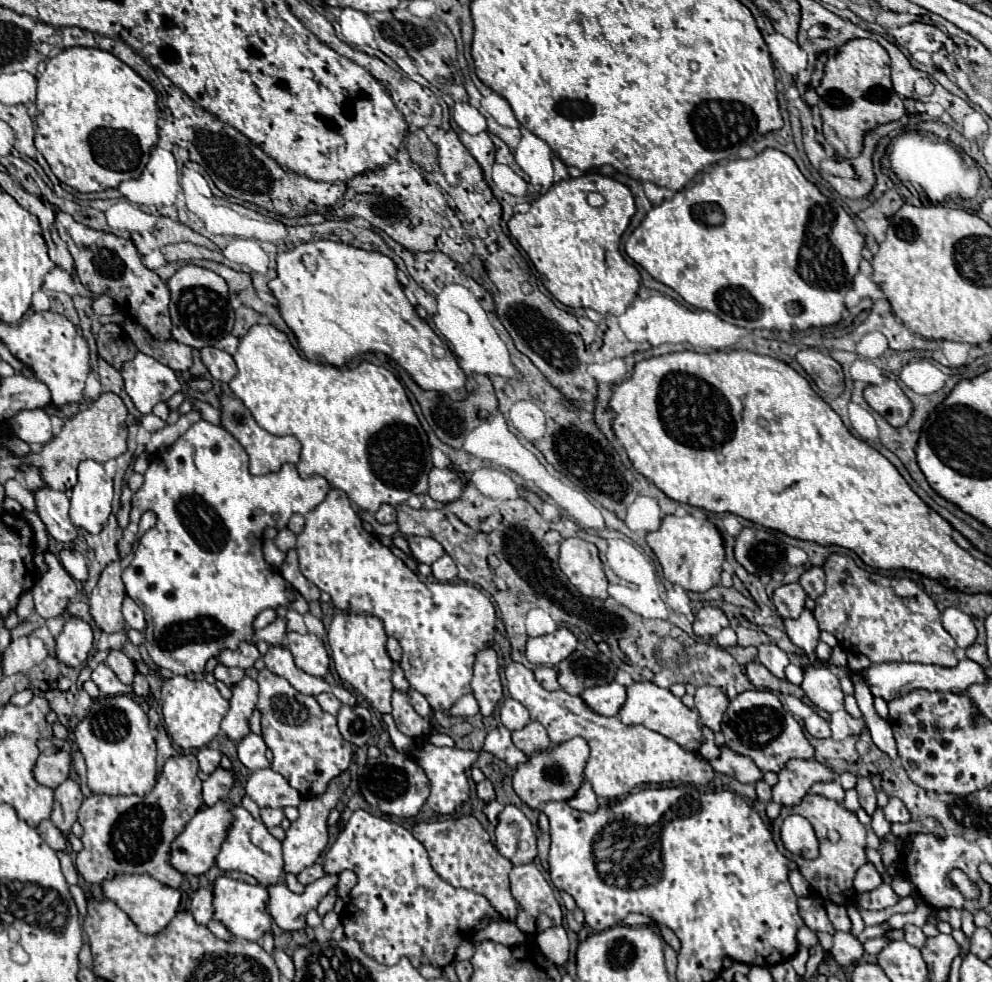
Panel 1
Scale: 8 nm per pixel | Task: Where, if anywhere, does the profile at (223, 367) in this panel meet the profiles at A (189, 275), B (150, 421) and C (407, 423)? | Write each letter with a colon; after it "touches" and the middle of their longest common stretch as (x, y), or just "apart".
A: touches (208, 345)
B: apart
C: touches (236, 366)

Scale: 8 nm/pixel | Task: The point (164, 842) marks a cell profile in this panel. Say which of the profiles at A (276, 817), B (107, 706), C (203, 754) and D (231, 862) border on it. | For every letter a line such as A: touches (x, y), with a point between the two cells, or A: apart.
A: apart
B: touches (126, 794)
C: touches (197, 759)
D: apart

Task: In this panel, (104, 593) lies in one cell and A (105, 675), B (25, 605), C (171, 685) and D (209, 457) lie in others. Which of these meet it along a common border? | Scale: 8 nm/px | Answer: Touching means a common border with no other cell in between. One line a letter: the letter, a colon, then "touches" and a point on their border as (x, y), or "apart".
A: apart
B: apart
C: apart
D: touches (122, 575)

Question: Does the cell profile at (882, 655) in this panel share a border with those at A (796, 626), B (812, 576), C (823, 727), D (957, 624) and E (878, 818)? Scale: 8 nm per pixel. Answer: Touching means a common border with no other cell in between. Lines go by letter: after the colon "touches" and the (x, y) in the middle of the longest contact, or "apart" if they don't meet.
A: touches (816, 621)
B: touches (824, 583)
C: apart
D: touches (945, 629)
E: apart

